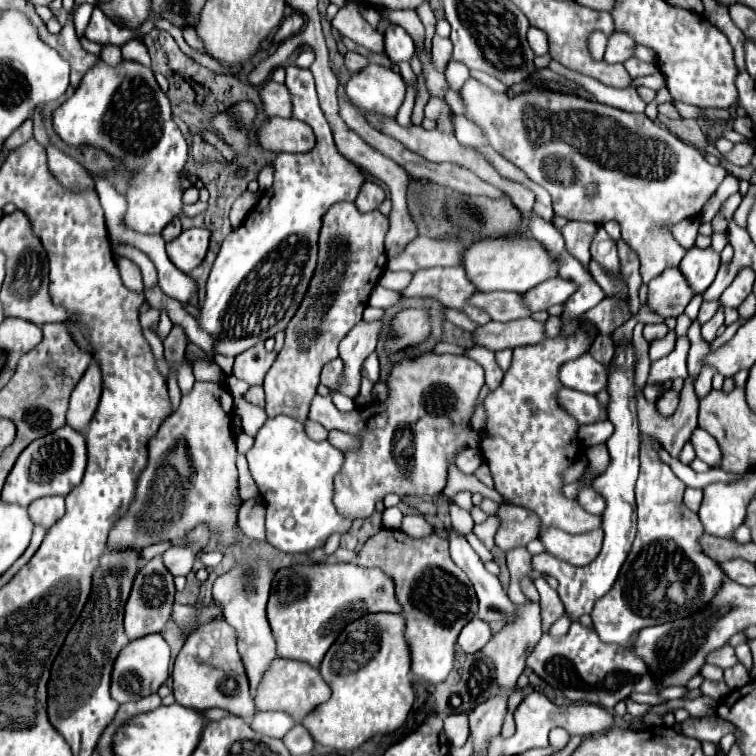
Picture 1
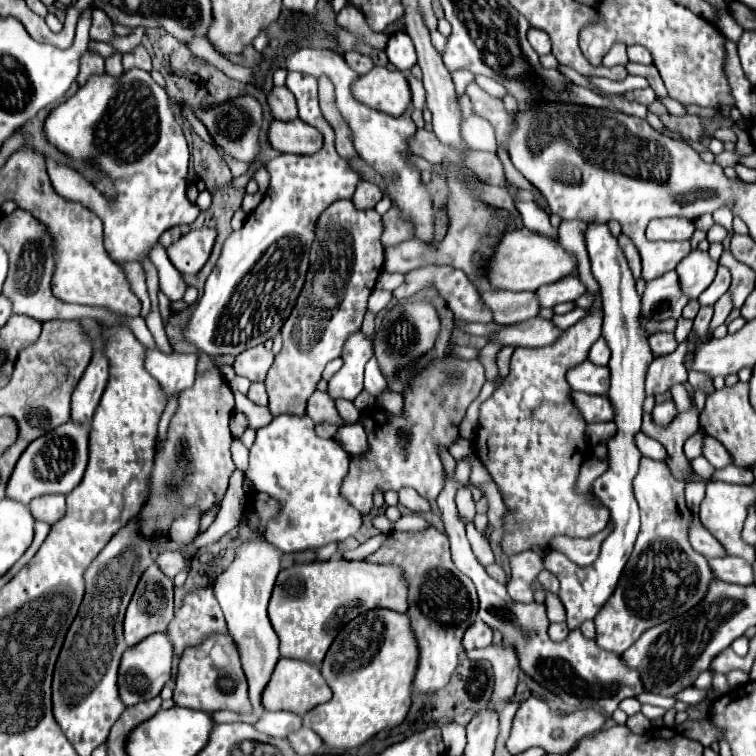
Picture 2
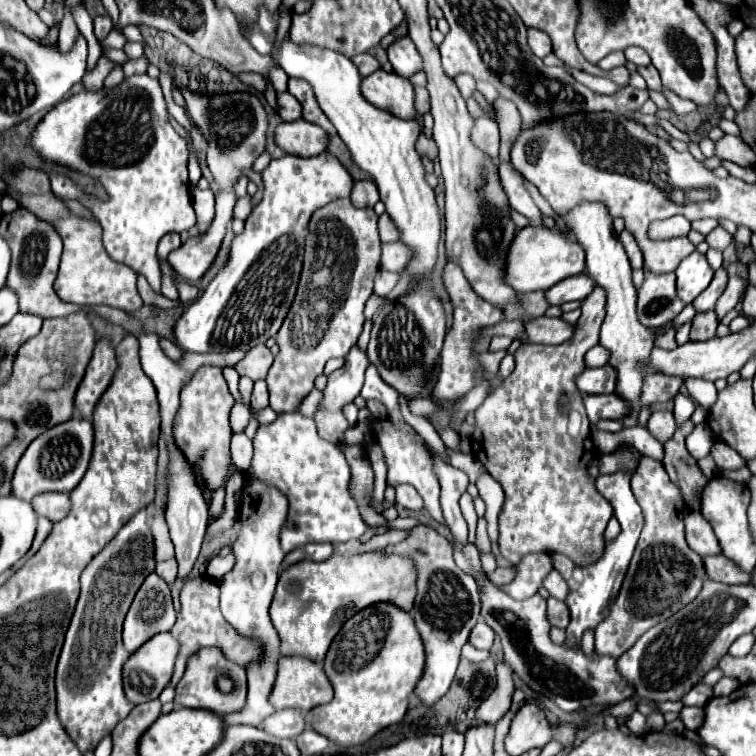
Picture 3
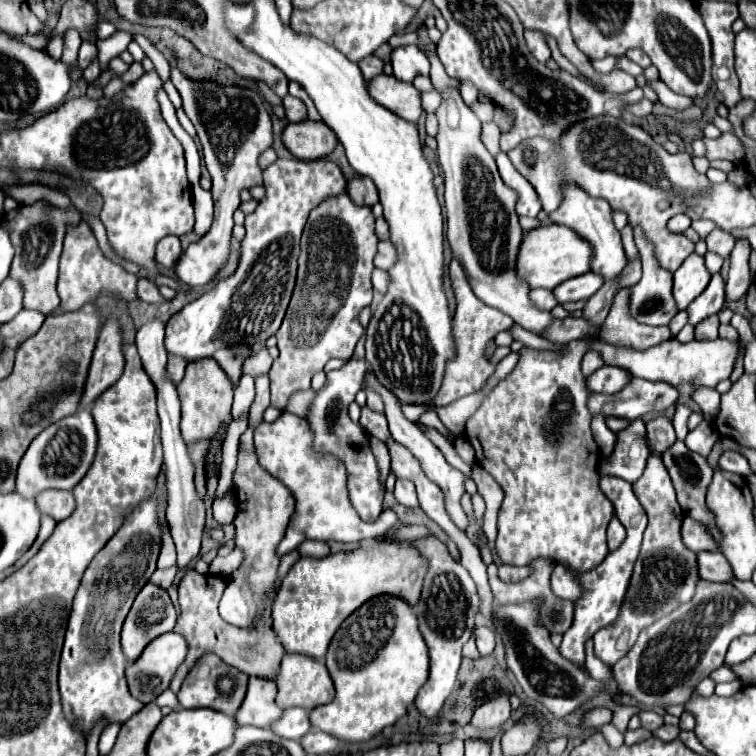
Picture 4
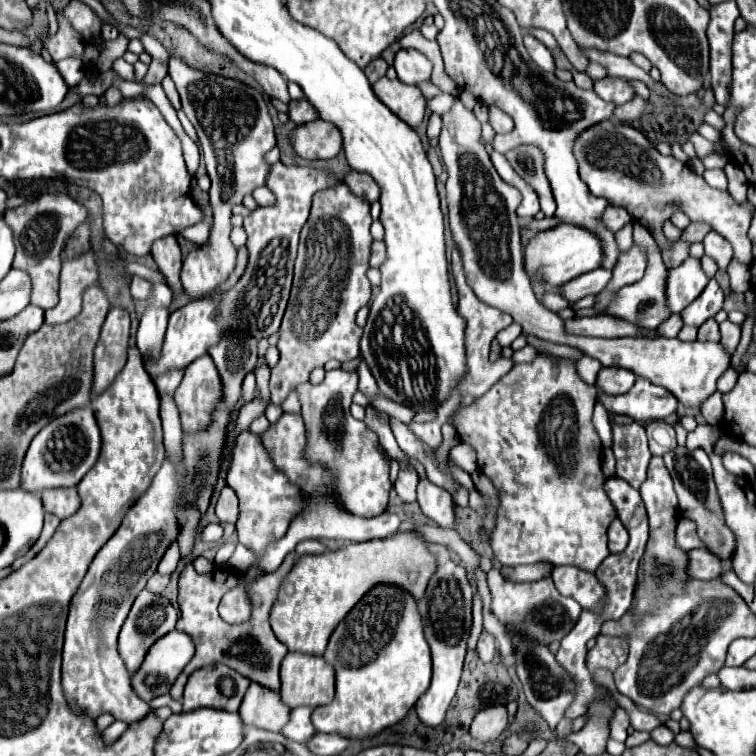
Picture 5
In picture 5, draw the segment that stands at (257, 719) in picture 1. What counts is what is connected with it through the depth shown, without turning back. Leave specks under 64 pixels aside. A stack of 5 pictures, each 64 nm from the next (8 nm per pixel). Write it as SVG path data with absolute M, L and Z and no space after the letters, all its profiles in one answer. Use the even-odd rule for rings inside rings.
M300 706L296 710L292 710L292 716L290 716L290 722L286 724L286 728L282 730L284 736L288 736L288 740L294 740L294 742L308 742L316 730L312 726L312 708L308 706Z

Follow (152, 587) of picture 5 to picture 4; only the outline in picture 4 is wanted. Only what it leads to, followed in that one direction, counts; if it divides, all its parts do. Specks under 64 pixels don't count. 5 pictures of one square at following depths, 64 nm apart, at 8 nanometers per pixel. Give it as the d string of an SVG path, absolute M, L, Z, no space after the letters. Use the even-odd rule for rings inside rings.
M176 566L166 568L166 570L156 570L156 572L152 574L152 582L154 582L156 586L160 586L160 588L164 588L164 590L166 590L166 588L172 584L172 580L174 580L176 572L178 572L178 568L176 568Z

